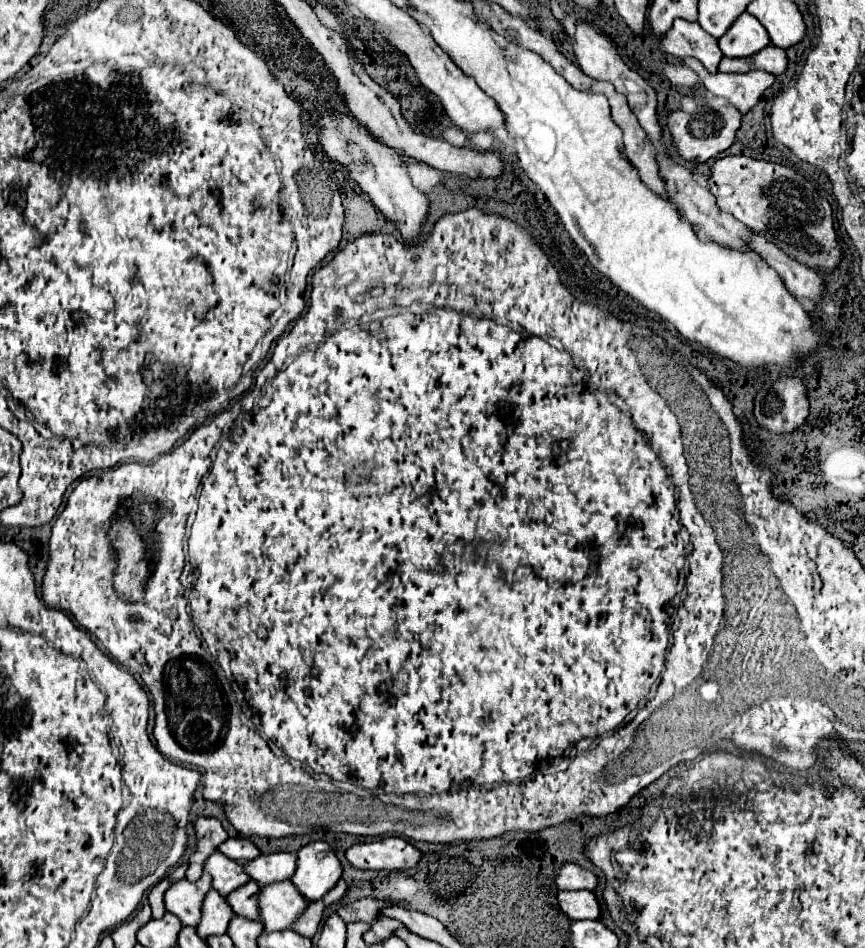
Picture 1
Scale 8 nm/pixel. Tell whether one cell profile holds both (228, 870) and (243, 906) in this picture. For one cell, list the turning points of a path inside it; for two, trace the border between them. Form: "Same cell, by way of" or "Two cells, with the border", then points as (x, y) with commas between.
Two cells, with the border (225, 897), (228, 896), (235, 888), (240, 888), (243, 884), (250, 882), (250, 880)

